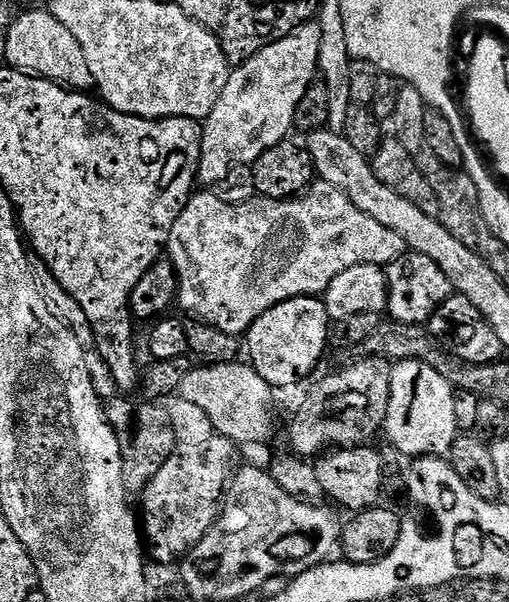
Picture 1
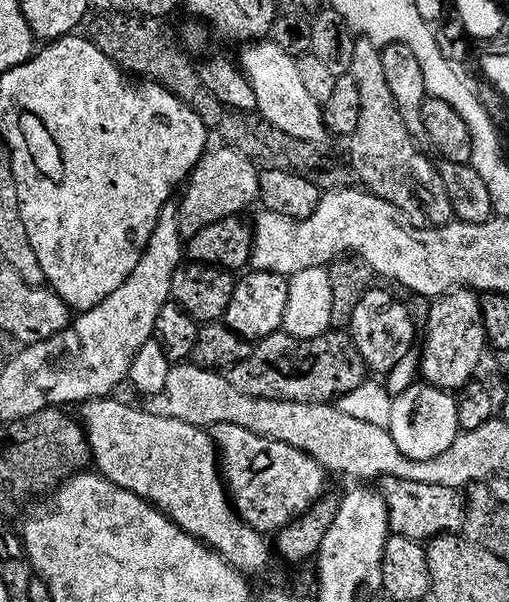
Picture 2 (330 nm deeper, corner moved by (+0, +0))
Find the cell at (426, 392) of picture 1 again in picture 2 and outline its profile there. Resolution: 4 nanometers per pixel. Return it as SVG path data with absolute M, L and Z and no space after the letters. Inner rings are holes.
M457 290L437 303L440 305L436 308L436 317L428 328L428 353L424 356L423 376L435 388L464 390L473 383L482 352L490 348L486 308L479 298L475 291Z

